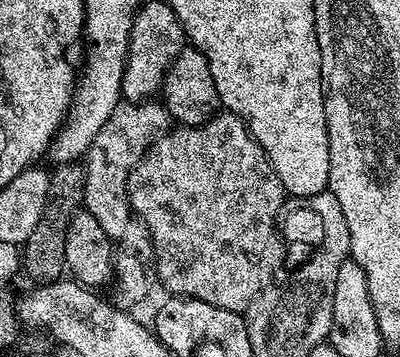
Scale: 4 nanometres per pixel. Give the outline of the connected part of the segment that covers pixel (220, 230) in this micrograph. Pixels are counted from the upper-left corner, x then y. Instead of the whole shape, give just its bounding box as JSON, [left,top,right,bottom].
[127,111,285,314]

